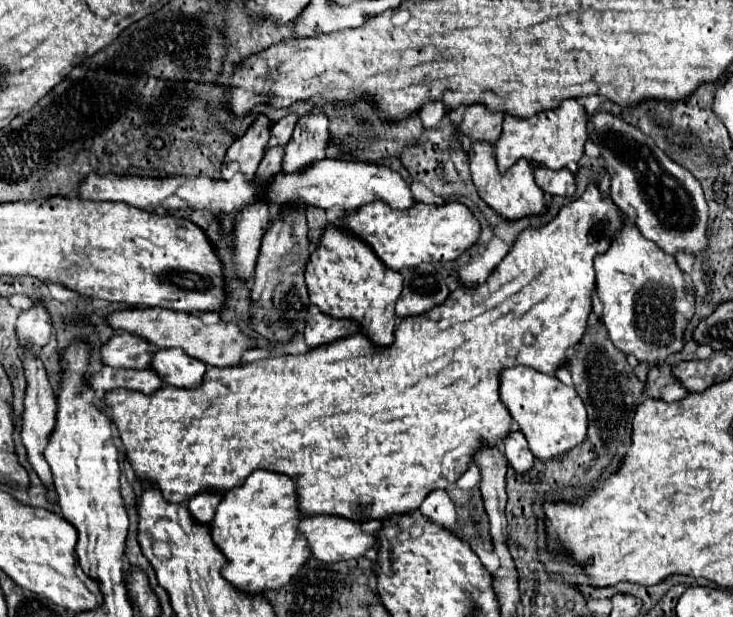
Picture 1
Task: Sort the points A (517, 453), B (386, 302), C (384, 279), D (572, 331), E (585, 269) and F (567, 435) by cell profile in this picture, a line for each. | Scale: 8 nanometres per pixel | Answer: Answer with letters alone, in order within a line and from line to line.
A
B C
D E
F

